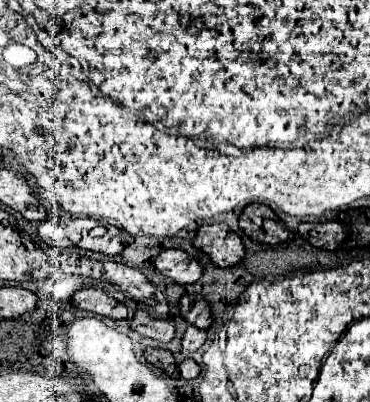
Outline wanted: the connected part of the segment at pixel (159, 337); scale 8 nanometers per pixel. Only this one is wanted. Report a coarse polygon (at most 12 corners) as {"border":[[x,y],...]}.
{"border":[[135,310],[129,326],[145,338],[171,342],[171,320]]}

